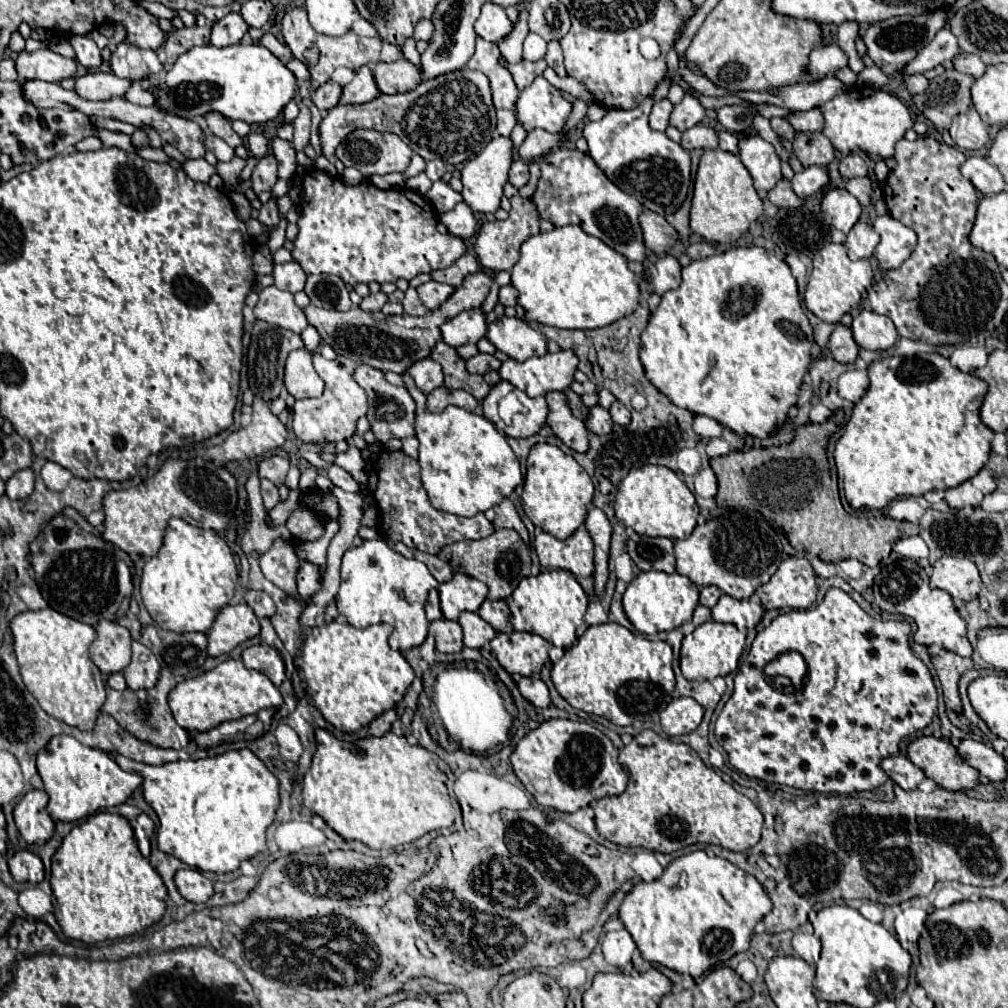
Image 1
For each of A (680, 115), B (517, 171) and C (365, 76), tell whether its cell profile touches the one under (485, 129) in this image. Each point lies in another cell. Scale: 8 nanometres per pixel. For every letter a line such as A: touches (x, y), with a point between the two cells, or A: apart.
A: apart
B: apart
C: touches (360, 103)

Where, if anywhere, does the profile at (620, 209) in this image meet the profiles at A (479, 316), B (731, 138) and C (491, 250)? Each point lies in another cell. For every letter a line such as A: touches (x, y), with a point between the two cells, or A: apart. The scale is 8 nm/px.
A: apart
B: apart
C: touches (536, 207)

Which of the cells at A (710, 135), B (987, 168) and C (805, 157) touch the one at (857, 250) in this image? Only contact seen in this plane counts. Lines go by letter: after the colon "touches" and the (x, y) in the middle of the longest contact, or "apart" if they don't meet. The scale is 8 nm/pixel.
A: apart
B: apart
C: apart

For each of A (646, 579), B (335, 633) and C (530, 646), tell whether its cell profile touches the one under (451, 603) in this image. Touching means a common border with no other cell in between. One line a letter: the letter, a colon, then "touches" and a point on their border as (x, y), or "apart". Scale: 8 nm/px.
A: apart
B: apart
C: apart

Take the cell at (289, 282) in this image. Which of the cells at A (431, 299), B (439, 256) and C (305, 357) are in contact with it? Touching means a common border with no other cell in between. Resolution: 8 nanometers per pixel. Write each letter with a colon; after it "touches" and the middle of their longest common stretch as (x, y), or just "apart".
A: apart
B: touches (300, 265)
C: apart

